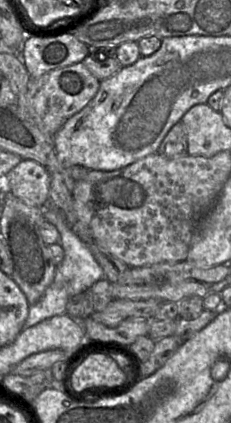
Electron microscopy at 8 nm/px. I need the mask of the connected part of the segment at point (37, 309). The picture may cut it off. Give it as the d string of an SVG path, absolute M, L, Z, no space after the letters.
M51 204L43 208L46 221L56 227L60 233L60 245L64 250L63 261L56 266L56 273L52 284L46 289L41 299L30 305L28 317L23 329L28 329L44 320L66 313L69 300L81 293L86 292L93 284L105 279L103 269L94 259L87 245L73 232L66 222L64 215Z

